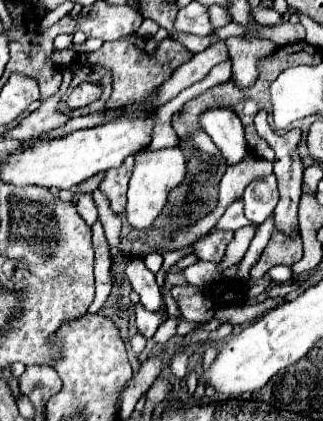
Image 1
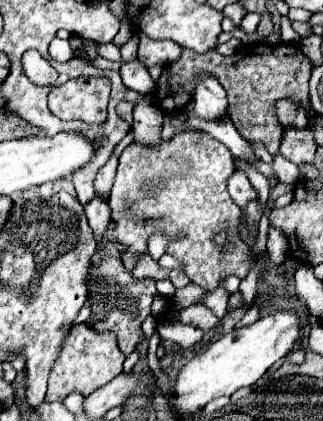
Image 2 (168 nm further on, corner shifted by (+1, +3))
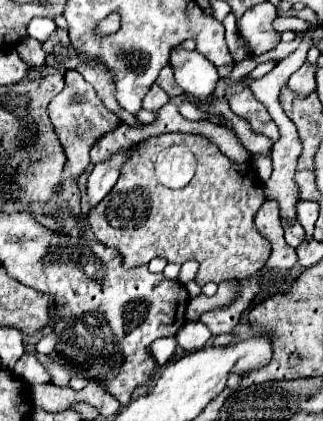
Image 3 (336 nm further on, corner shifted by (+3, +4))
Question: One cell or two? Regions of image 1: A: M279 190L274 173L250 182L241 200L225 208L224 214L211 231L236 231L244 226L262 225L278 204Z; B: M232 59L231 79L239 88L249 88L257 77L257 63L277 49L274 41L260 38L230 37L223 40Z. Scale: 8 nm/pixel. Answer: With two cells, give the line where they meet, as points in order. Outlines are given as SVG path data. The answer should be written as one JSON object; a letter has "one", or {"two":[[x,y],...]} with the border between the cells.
{"A":{"two":[[241,199],[243,214],[253,224]]},"B":"one"}

